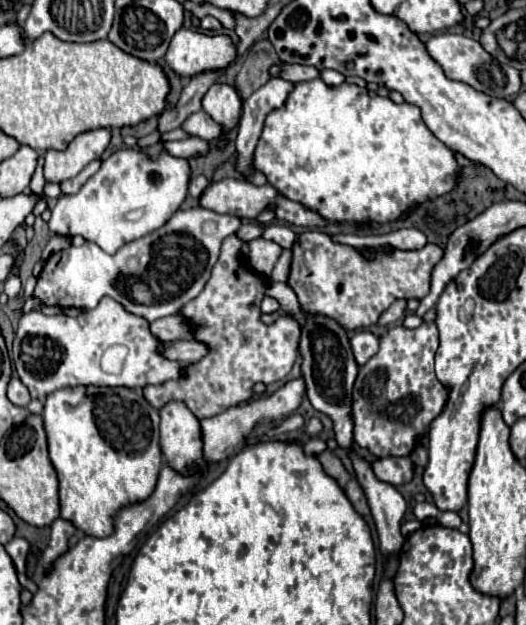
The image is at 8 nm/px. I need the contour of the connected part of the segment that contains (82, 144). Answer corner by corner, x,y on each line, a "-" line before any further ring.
96,128
78,134
66,150
48,150
44,164
44,178
48,182
62,182
74,178
88,162
102,158
102,152
110,144
112,130

